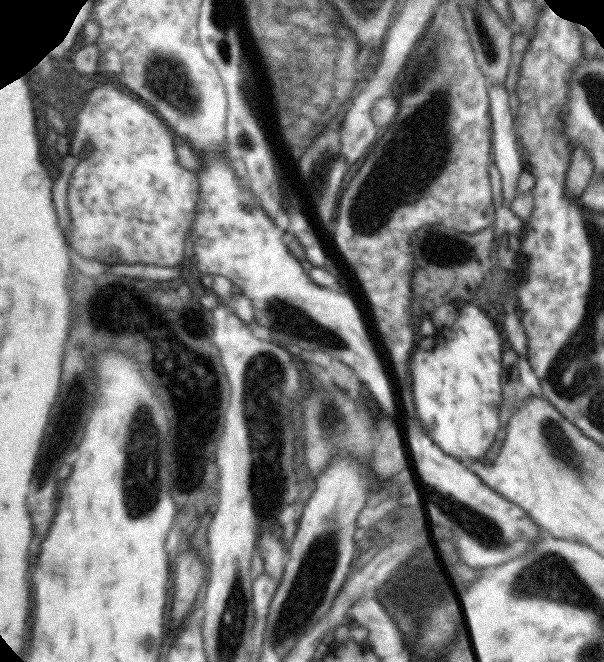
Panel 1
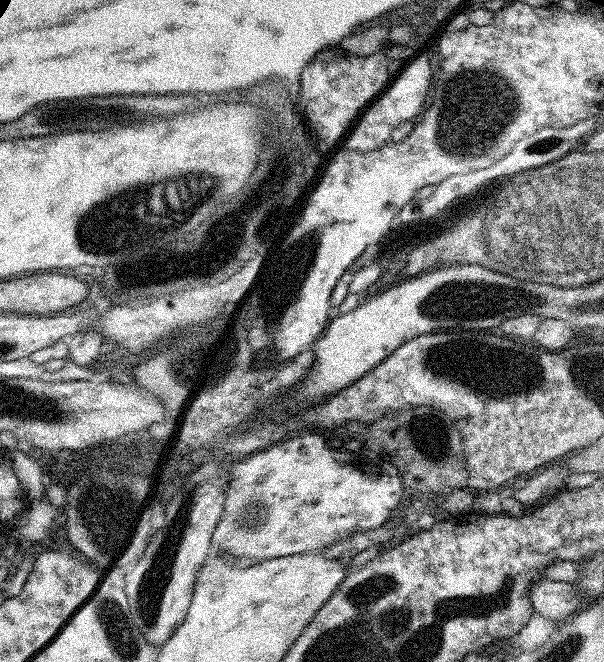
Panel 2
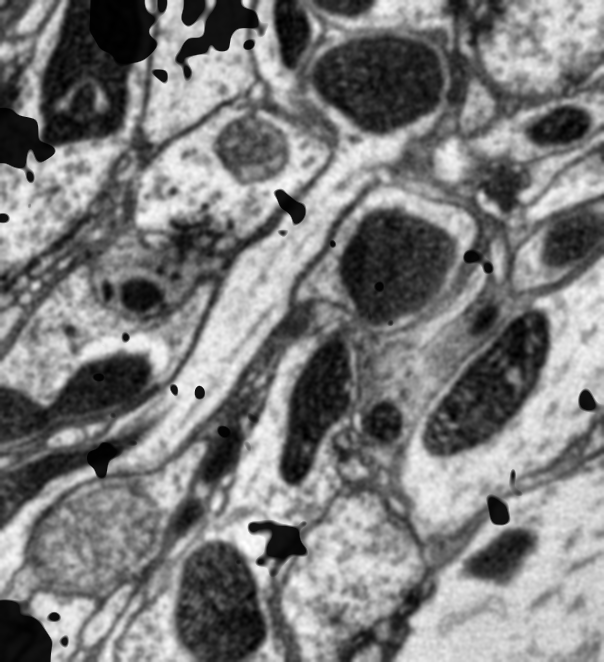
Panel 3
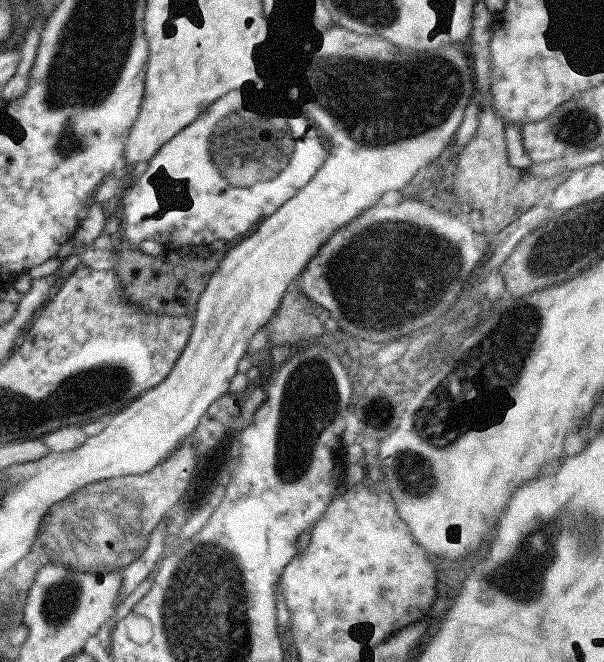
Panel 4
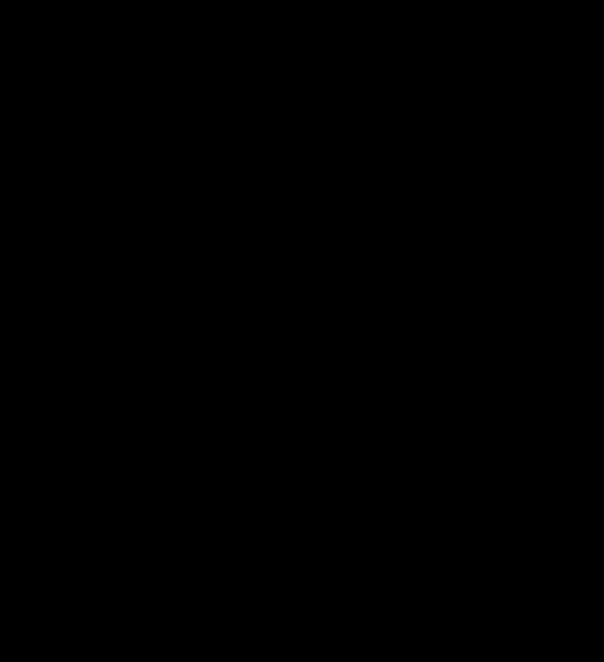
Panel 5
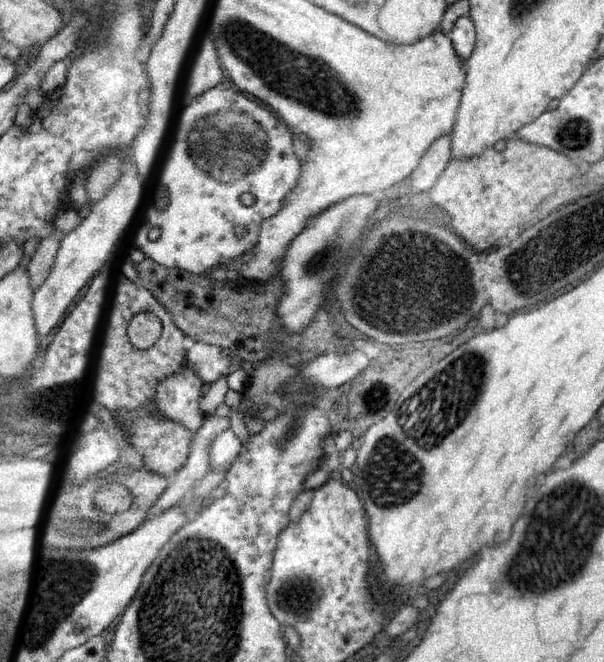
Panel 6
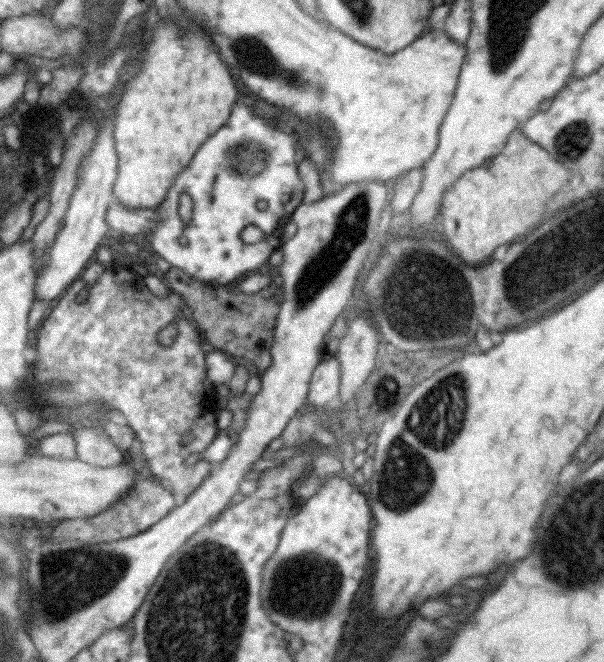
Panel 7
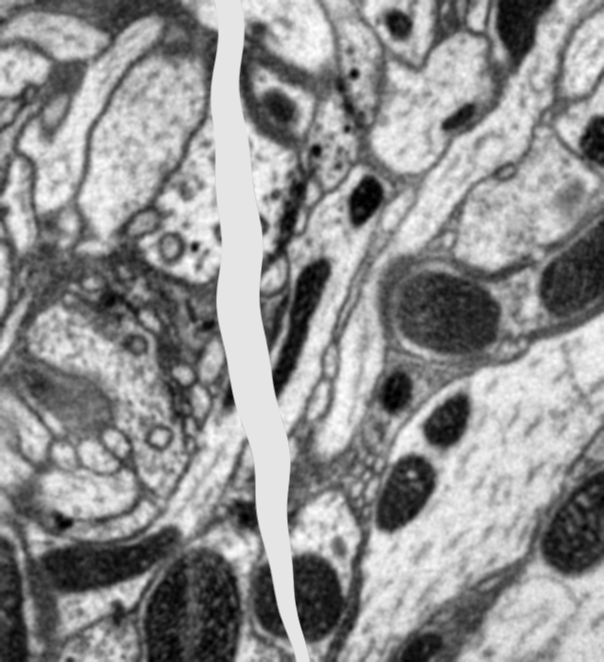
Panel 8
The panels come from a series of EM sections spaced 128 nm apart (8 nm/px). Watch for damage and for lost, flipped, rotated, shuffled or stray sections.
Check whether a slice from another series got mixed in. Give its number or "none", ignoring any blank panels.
none

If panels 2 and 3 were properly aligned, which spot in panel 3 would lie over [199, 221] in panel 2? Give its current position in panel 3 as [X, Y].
[448, 401]

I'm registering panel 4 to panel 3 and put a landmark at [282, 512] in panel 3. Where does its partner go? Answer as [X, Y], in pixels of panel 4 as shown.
[281, 514]

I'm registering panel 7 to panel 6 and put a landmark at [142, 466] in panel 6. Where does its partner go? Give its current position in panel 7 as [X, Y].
[160, 472]

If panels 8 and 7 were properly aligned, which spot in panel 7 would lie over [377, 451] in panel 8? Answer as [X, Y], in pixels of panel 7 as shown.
[365, 439]

